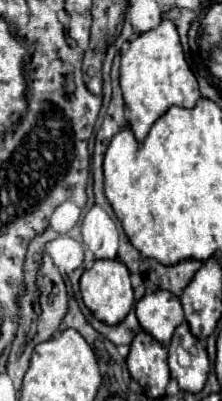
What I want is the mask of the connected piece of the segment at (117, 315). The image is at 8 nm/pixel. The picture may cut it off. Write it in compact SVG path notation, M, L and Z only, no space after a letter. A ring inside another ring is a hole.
M118 257L94 261L94 265L90 269L86 269L80 277L80 293L82 293L84 305L94 313L94 317L98 317L100 321L104 321L108 325L120 323L128 315L128 311L134 303L134 293L132 293L132 285L130 285L130 271Z

